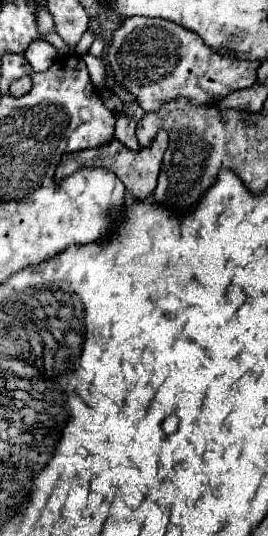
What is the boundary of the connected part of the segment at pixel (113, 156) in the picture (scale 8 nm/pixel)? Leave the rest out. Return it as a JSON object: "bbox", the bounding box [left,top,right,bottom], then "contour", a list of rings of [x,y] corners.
{"bbox":[56,131,168,199],"contour":[[[158,131],[154,141],[150,143],[150,147],[140,147],[138,151],[130,151],[124,143],[120,143],[118,139],[112,139],[108,145],[102,145],[102,147],[96,147],[96,149],[86,149],[86,151],[78,151],[78,153],[70,153],[70,155],[66,153],[62,157],[58,169],[56,169],[56,179],[64,179],[64,177],[72,175],[76,169],[82,169],[82,167],[108,167],[118,175],[118,179],[126,185],[128,193],[134,199],[146,199],[156,187],[162,155],[164,155],[166,147],[168,147],[166,131]]]}

